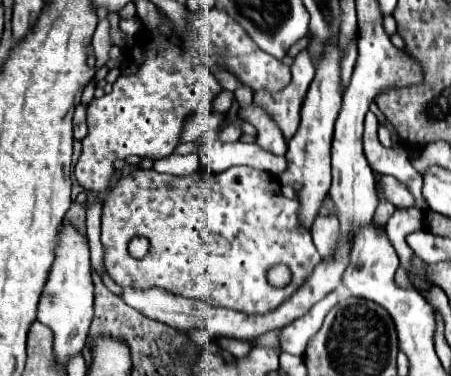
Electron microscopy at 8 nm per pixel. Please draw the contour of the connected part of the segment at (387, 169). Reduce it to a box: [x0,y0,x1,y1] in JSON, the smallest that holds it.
[364,111,426,211]

